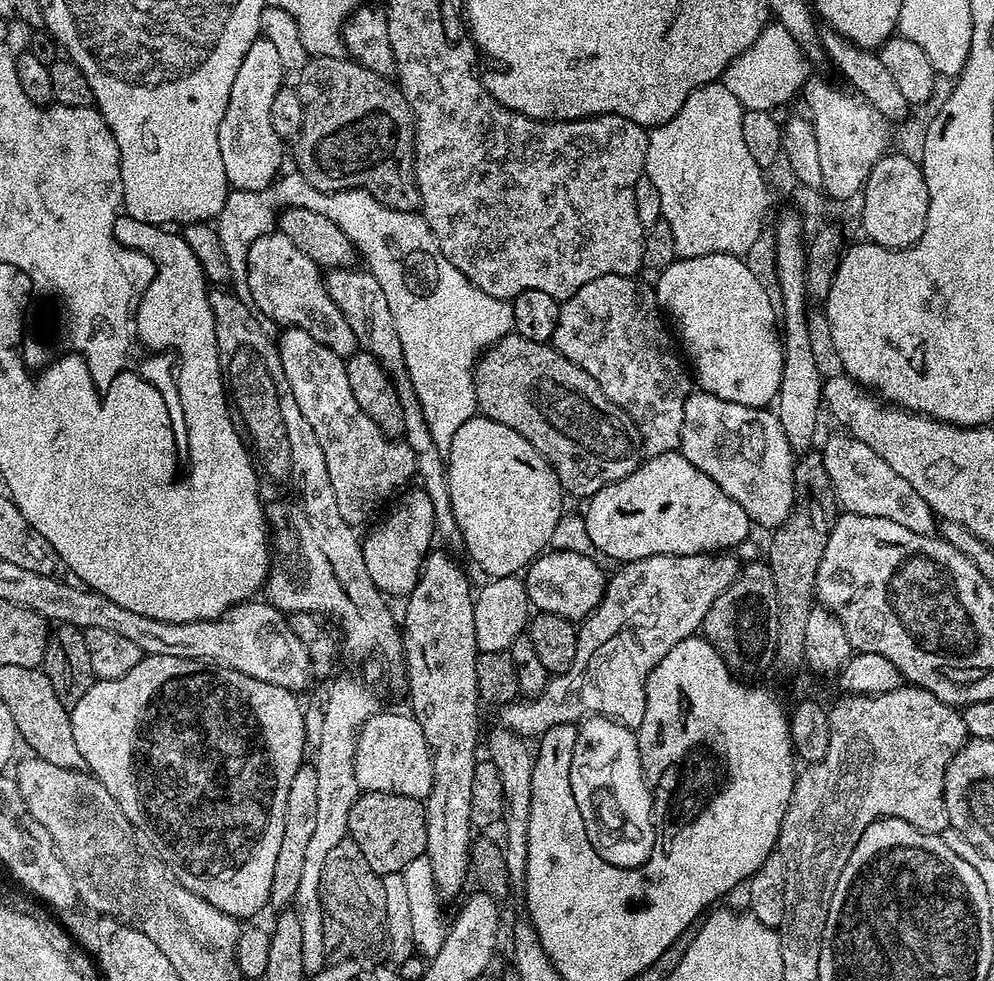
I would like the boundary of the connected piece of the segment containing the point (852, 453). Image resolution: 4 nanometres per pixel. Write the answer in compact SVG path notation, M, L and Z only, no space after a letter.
M851 434L832 436L822 447L826 474L830 474L830 486L834 486L836 503L844 512L853 512L874 518L890 518L890 522L898 522L898 526L906 526L906 530L914 530L914 534L923 532L932 534L937 531L938 517L922 497L918 490L906 482L891 468L866 442L858 442Z

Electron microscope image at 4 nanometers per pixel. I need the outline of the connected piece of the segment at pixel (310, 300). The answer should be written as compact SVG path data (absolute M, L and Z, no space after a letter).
M278 230L258 237L248 248L246 292L252 295L251 303L255 311L261 317L269 316L279 326L306 330L310 338L318 338L322 346L347 358L357 351L356 335L350 328L350 322L346 322L342 310L338 310L334 298L330 298L324 277L320 265L306 258L306 254L302 254L302 250L298 250L298 246L294 246L294 242L290 242L290 238Z

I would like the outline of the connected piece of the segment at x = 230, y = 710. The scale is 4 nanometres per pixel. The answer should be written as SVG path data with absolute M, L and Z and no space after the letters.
M141 655L138 666L130 674L113 680L96 680L83 698L70 709L74 742L82 750L87 771L110 790L114 802L122 806L126 818L132 824L143 826L155 844L160 857L168 863L172 877L186 890L198 894L210 906L237 918L252 916L269 907L270 881L274 875L274 861L282 842L282 822L286 814L286 794L294 774L305 763L304 756L304 712L300 709L297 693L270 682L258 682L233 668L218 668L199 660L174 658L173 656Z

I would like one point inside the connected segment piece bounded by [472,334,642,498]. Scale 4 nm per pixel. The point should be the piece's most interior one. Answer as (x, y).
(590, 442)

